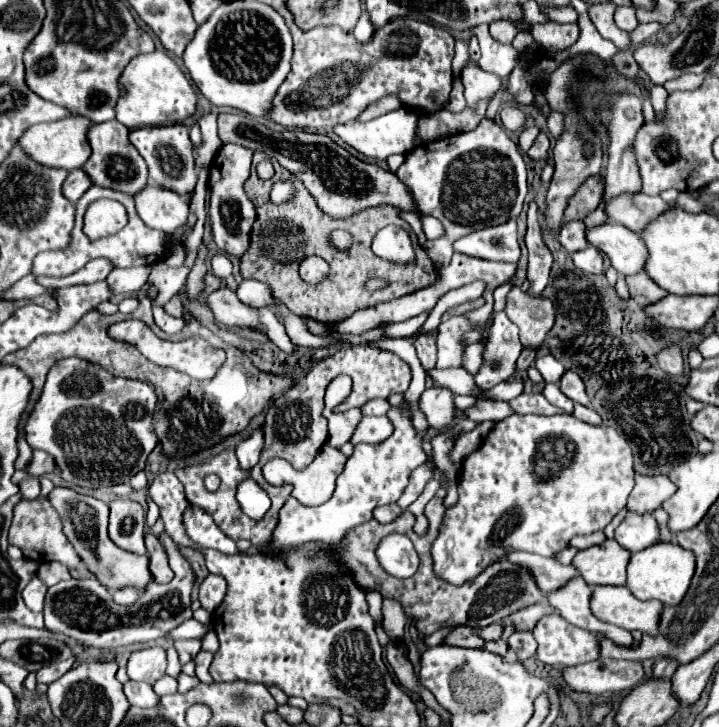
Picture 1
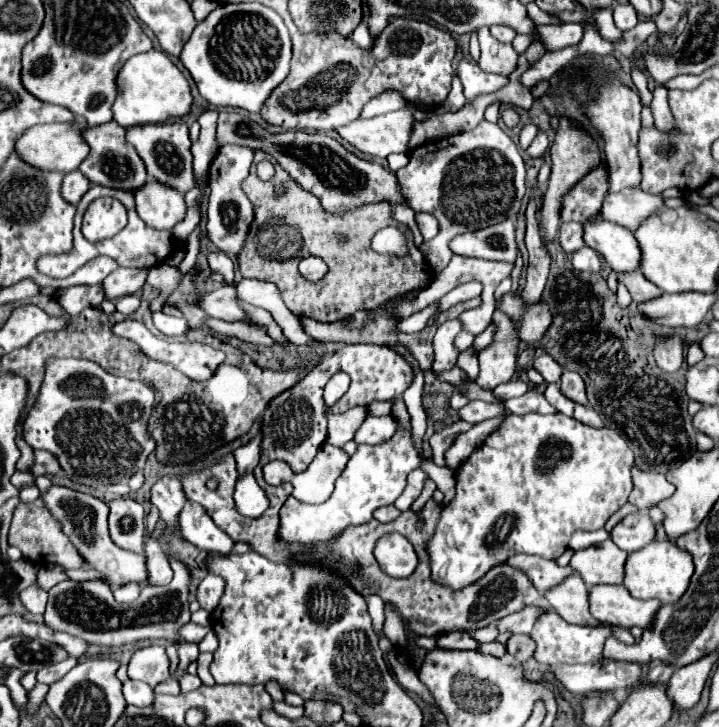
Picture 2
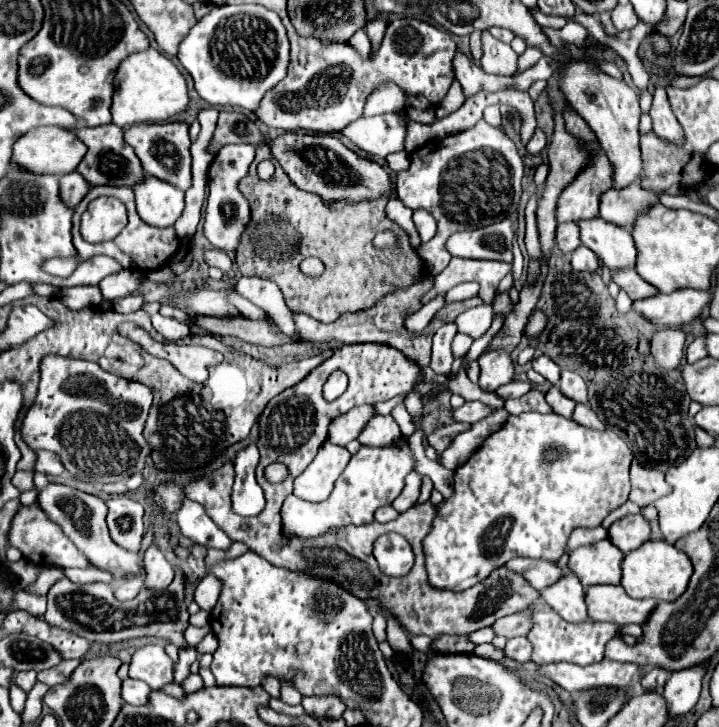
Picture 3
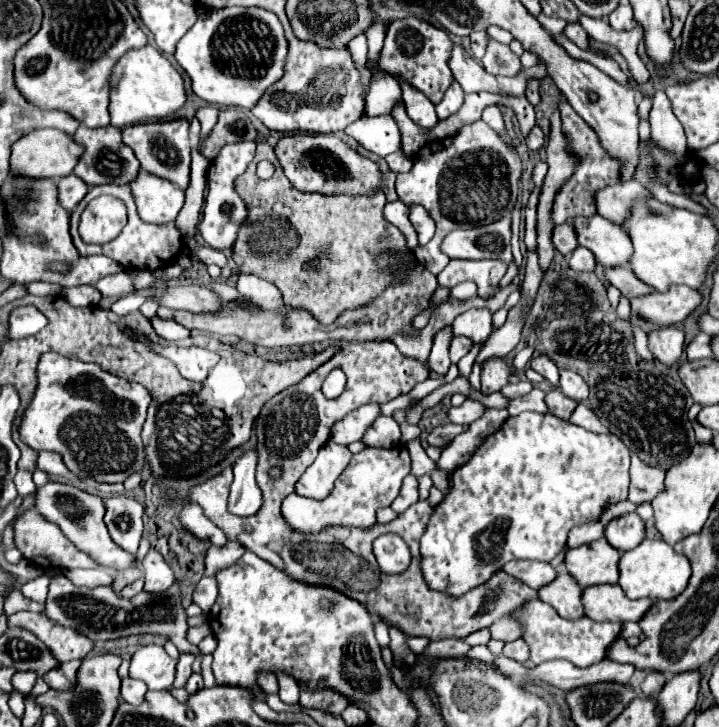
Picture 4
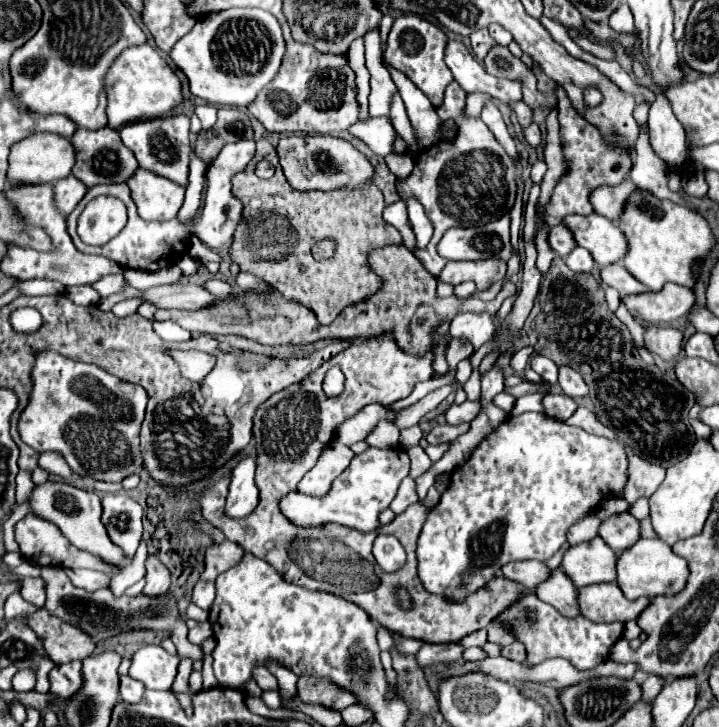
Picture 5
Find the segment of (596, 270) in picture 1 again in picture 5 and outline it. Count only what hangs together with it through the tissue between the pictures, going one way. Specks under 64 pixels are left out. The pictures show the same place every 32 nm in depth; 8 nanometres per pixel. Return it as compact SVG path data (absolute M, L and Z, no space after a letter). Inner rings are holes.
M576 246L568 256L566 256L566 264L570 270L574 272L592 272L594 270L594 260L592 254L586 248Z

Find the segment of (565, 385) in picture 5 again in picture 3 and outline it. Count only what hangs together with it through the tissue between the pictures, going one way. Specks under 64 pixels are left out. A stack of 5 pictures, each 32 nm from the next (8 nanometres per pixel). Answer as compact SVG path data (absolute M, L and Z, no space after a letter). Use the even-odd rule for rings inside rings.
M562 370L560 390L562 390L562 394L564 394L564 396L572 398L574 402L588 404L588 398L586 398L586 384L584 384L584 380L582 380L582 378L580 378L576 372Z

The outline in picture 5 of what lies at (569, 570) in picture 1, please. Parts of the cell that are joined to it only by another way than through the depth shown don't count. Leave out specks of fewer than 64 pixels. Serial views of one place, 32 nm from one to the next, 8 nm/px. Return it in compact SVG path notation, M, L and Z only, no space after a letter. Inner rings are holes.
M524 560L524 562L508 562L502 568L502 574L528 588L536 588L538 584L542 584L544 580L548 580L552 576L552 570L544 562Z

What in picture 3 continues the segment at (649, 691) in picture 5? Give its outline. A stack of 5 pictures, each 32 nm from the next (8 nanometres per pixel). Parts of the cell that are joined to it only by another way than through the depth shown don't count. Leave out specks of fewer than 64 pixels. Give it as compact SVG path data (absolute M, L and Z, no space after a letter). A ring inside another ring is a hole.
M650 666L646 676L642 678L642 688L644 690L660 690L668 682L670 672L672 670L666 670L666 668L660 668L660 666Z

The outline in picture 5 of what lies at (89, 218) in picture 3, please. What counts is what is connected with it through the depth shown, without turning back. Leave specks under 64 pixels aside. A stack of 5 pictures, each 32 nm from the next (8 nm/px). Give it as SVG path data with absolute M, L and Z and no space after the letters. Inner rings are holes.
M98 196L88 202L78 218L78 236L84 244L100 246L126 226L126 206L114 196Z

